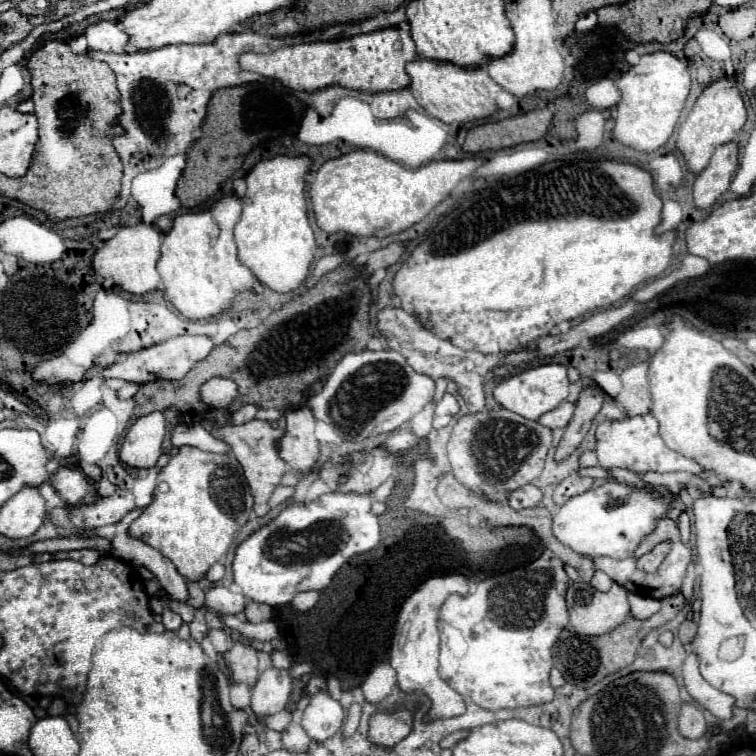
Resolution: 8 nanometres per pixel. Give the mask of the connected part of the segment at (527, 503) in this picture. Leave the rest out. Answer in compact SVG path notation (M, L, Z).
M525 484L523 488L513 490L513 492L507 496L507 502L509 502L515 510L521 510L521 508L531 508L531 506L537 506L541 498L543 498L541 488L533 486L533 484Z

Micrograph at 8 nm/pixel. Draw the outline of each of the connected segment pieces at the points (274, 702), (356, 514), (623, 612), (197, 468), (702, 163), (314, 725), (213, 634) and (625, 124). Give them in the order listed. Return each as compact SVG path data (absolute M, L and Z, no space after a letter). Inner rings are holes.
M269 668L263 674L259 674L259 680L251 690L253 694L251 708L257 714L257 718L281 712L289 700L291 688L293 688L293 678L289 670Z
M329 492L307 504L285 506L277 518L237 546L233 558L235 584L249 600L269 606L289 604L299 592L327 588L351 556L369 552L379 544L379 520L371 512L371 504L371 494Z
M571 582L567 588L567 608L569 608L569 630L583 636L601 636L623 624L629 614L627 590L619 584L613 584L609 592L599 592L587 582Z
M181 446L169 464L159 470L153 502L129 526L129 534L157 548L175 564L181 576L197 582L209 566L225 556L235 532L251 516L251 506L253 500L243 476L243 466L231 452L219 456Z
M723 76L715 82L711 82L697 98L691 114L685 118L685 122L681 124L679 134L677 134L677 150L681 150L681 154L685 156L687 168L691 172L699 174L707 166L715 148L719 144L731 142L739 134L739 130L743 128L745 120L747 120L747 110L745 110L745 102L741 98L741 92L737 88L737 78Z
M319 690L317 694L311 696L303 712L301 726L307 730L307 734L313 740L323 742L341 728L343 718L345 718L345 710L339 704L339 700L331 698L327 690Z
M211 630L209 632L209 638L211 638L211 642L213 642L213 646L215 646L215 650L219 652L219 654L223 654L223 652L227 652L231 646L233 646L233 640L231 640L231 636L225 632L225 630Z
M663 50L643 54L639 64L631 66L629 72L623 72L616 85L621 90L621 102L610 109L611 118L615 121L615 138L641 152L659 150L673 134L691 90L687 64Z

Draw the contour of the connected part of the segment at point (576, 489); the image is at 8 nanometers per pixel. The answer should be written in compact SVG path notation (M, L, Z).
M569 476L565 478L563 482L557 484L555 488L555 494L553 494L553 500L555 504L565 504L571 496L577 496L577 494L583 494L587 492L589 488L593 486L593 478L581 478L581 476Z

